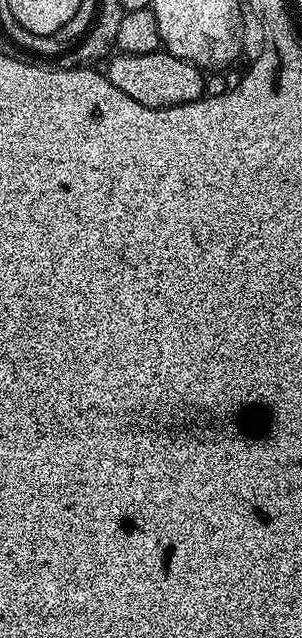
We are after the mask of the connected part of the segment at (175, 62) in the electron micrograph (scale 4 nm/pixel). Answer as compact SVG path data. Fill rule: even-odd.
M157 50L146 54L120 52L109 59L108 81L122 94L142 102L142 106L151 108L173 108L200 99L205 95L205 73L182 58L174 58L169 52Z

